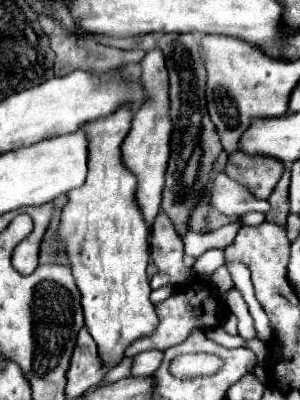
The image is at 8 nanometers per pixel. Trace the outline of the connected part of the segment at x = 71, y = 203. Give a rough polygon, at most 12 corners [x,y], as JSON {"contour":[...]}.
{"contour":[[132,107],[80,127],[86,183],[60,233],[100,357],[158,317],[148,227],[122,163]]}

